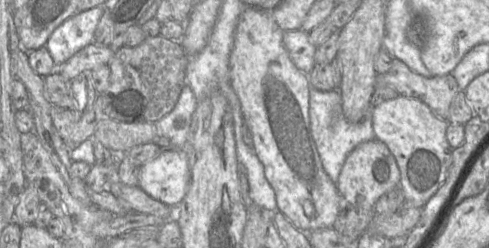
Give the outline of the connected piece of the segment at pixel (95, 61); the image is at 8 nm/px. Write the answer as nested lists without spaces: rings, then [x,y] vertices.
[[[90,44],[61,65],[54,72],[60,73],[64,78],[73,80],[81,73],[90,72],[101,65],[107,65],[115,52],[107,47]]]

